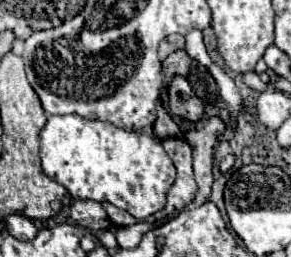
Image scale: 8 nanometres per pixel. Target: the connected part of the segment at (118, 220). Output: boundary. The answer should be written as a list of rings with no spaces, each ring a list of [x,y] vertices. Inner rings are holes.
[[[103,202],[103,208],[105,208],[109,220],[111,220],[115,226],[129,226],[134,224],[134,217],[127,214],[125,210],[119,210],[119,208],[115,208],[115,206],[109,204],[109,202]]]

